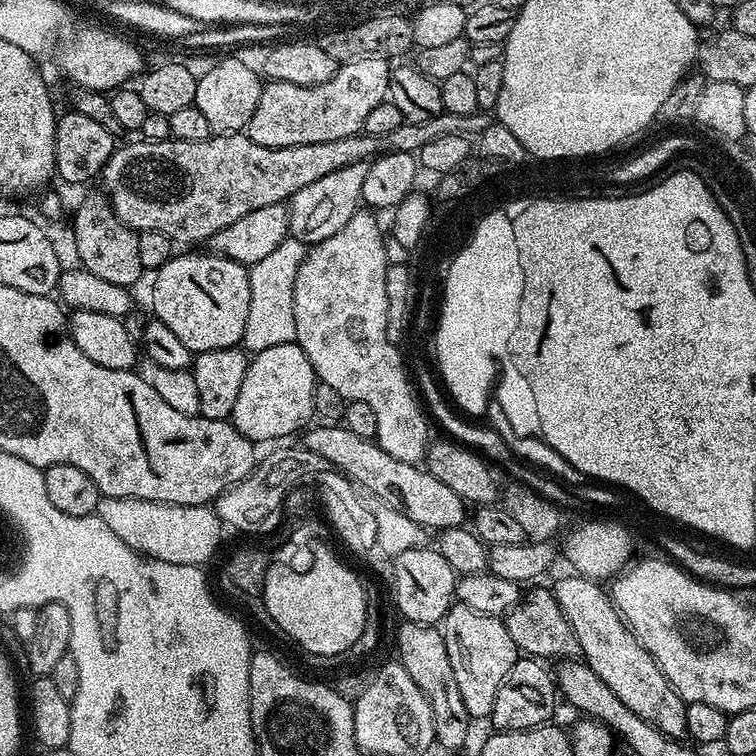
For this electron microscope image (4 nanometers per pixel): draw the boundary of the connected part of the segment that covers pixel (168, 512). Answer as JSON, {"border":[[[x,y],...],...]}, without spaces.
{"border":[[[101,496],[95,515],[110,526],[111,532],[122,538],[130,550],[139,556],[158,562],[174,562],[178,566],[204,566],[207,560],[216,552],[220,544],[220,535],[226,532],[225,525],[211,507],[199,504],[198,506],[178,506],[177,504],[163,504],[157,500],[139,500],[138,498],[118,498],[117,496]]]}

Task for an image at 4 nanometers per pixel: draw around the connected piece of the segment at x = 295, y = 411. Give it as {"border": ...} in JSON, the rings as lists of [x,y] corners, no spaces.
{"border":[[[296,343],[270,346],[270,350],[255,353],[249,359],[246,378],[238,390],[230,423],[253,442],[280,440],[309,427],[314,416],[314,394],[318,377],[310,358]]]}

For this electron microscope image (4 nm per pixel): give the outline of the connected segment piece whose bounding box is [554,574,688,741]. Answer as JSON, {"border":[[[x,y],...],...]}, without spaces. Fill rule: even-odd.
{"border":[[[567,574],[554,586],[558,606],[562,606],[562,614],[566,614],[566,622],[574,626],[574,634],[578,634],[580,656],[584,663],[614,690],[614,695],[629,710],[634,710],[642,722],[650,722],[662,734],[671,740],[683,741],[688,735],[686,728],[686,710],[688,704],[674,690],[674,686],[666,678],[666,674],[658,666],[658,662],[640,645],[638,638],[624,623],[624,617],[616,609],[611,595],[604,592],[599,583],[579,574]]]}

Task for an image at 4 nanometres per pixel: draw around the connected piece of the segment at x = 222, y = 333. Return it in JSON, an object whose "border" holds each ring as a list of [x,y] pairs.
{"border":[[[184,250],[181,254],[173,254],[161,268],[155,269],[152,280],[152,313],[151,315],[157,320],[166,322],[166,327],[175,334],[194,354],[197,352],[205,352],[206,350],[222,350],[223,348],[237,347],[244,339],[244,331],[246,330],[246,314],[250,314],[250,282],[248,281],[248,268],[245,265],[234,262],[225,256],[209,254],[204,250]]]}

